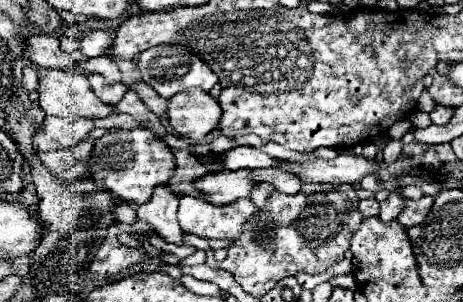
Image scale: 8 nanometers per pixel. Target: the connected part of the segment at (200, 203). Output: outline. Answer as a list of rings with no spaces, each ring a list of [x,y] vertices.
[[[183,195],[179,199],[177,221],[185,233],[211,239],[235,239],[253,211],[255,205],[249,199],[237,199],[235,203],[217,207],[203,199]]]

